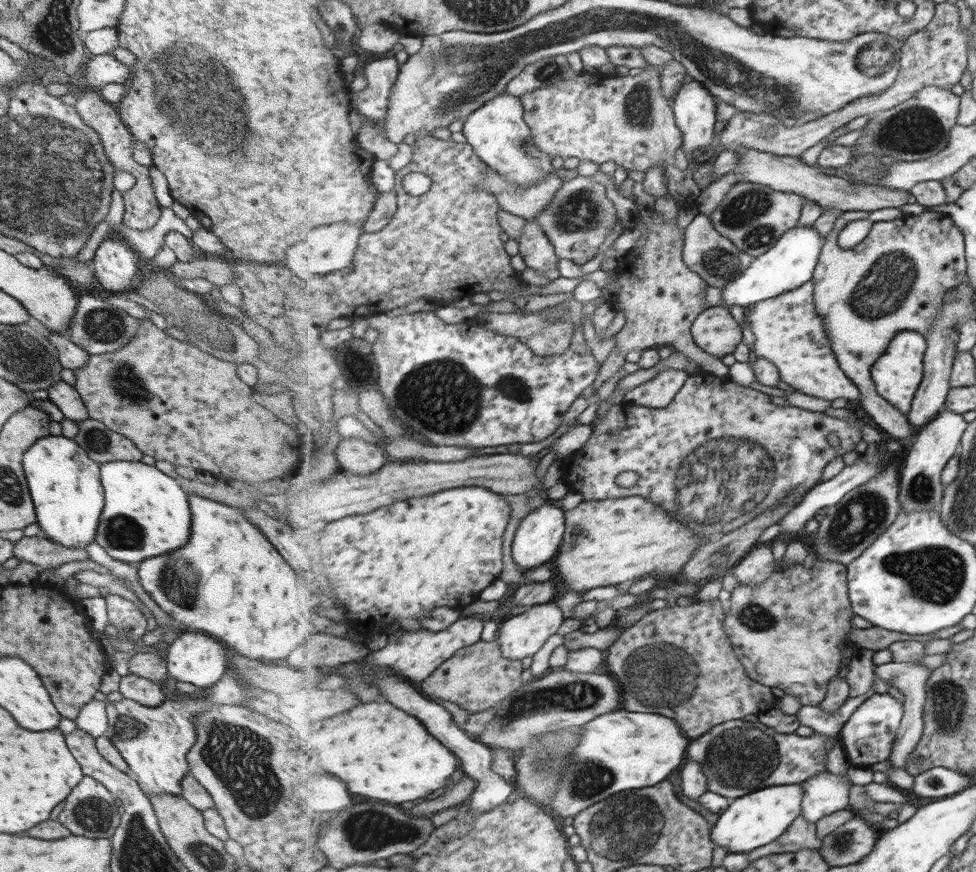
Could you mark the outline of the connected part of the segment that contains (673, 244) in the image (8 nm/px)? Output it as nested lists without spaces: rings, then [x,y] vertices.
[[[656,211],[652,216],[652,223],[645,222],[642,217],[637,222],[634,220],[631,227],[640,229],[642,235],[614,270],[620,287],[613,294],[612,301],[615,311],[624,313],[626,318],[622,330],[616,334],[615,351],[624,356],[633,350],[670,344],[692,362],[698,362],[697,366],[704,372],[728,378],[731,368],[720,358],[699,348],[692,336],[695,320],[707,309],[705,292],[709,284],[684,260],[686,228],[679,228],[676,217],[665,220]]]

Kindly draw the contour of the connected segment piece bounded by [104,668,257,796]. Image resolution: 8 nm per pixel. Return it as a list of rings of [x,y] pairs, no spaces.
[[[227,668],[222,677],[209,688],[196,690],[190,695],[178,692],[171,700],[164,699],[156,707],[141,706],[125,698],[104,706],[108,720],[105,735],[127,763],[144,795],[181,794],[180,782],[189,770],[186,754],[196,741],[194,715],[203,714],[208,706],[220,704],[247,707],[249,696],[257,695],[256,690],[250,689],[247,684],[253,686],[255,683],[253,679],[235,678],[231,668]]]

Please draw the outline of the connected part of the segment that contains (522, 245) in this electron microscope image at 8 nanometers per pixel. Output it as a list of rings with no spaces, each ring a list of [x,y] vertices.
[[[529,220],[522,230],[519,243],[519,254],[526,266],[532,268],[546,278],[557,280],[559,274],[556,248],[537,220]]]

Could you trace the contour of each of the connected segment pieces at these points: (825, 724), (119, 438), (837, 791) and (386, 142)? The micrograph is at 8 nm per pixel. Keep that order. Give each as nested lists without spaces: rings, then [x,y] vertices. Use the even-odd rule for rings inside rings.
[[[871,689],[868,693],[850,698],[839,710],[827,712],[819,705],[803,705],[796,718],[803,726],[809,726],[814,732],[838,737],[851,715],[868,699],[875,694]]]
[[[85,419],[78,422],[74,442],[98,464],[113,461],[139,461],[142,453],[122,435],[111,432],[102,422]]]
[[[822,772],[801,784],[805,795],[801,804],[801,816],[811,823],[819,823],[831,814],[850,808],[853,781],[847,774]]]
[[[362,118],[360,119],[361,127],[357,138],[358,145],[365,150],[372,152],[376,158],[388,161],[393,158],[399,150],[399,145],[391,142],[382,132],[379,122]]]

